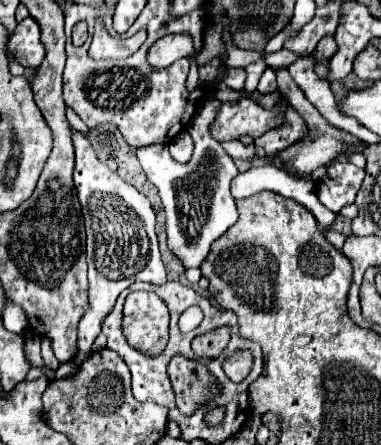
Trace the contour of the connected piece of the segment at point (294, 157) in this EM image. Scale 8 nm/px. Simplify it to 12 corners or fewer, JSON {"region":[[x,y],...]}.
{"region":[[278,70],[278,88],[308,132],[276,154],[300,180],[360,140],[320,116],[304,92]]}

